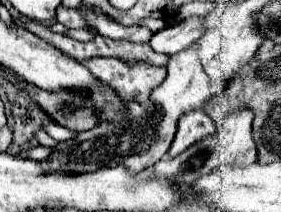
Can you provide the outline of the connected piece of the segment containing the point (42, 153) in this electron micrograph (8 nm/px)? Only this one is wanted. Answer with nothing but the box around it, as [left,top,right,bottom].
[19,145,52,161]

